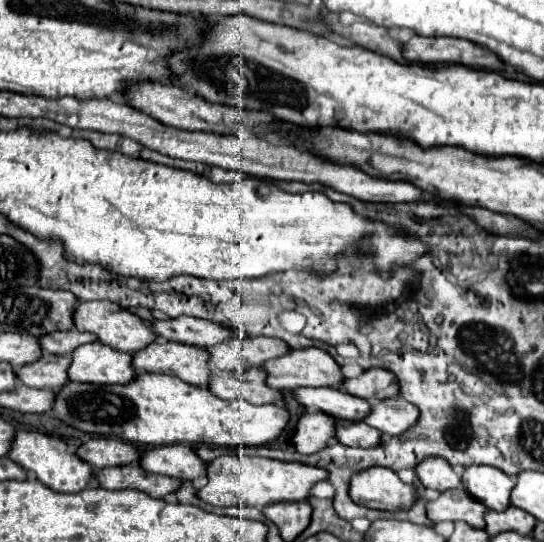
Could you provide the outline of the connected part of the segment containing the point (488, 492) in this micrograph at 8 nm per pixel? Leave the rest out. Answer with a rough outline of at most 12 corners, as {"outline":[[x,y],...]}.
{"outline":[[469,466],[461,480],[489,510],[511,506],[509,474]]}

